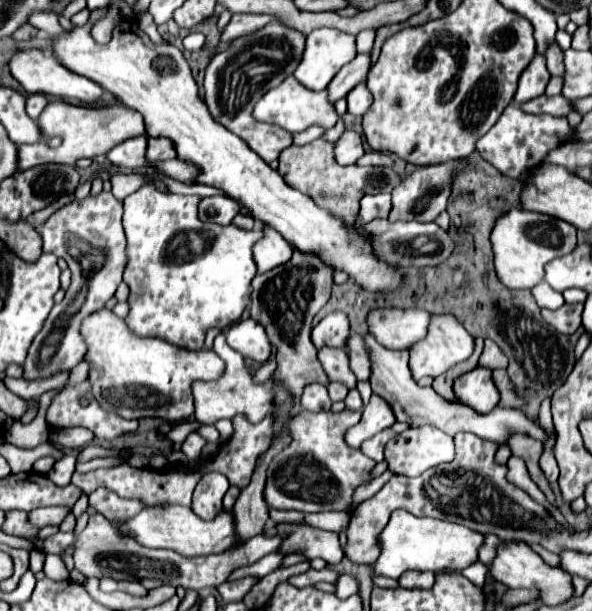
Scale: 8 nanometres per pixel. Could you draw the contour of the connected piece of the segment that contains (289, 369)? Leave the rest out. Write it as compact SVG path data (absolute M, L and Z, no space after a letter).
M293 252L293 258L279 268L273 268L265 274L257 274L253 278L253 292L251 292L251 318L257 320L267 336L271 346L275 348L277 358L277 370L271 380L267 380L269 386L273 386L273 380L283 380L291 394L295 396L291 414L295 417L300 406L301 390L309 382L321 382L329 384L329 378L325 376L319 360L317 360L317 348L311 342L311 322L313 316L327 304L331 296L333 286L333 270L325 266L319 258L313 258L311 254L299 254Z

